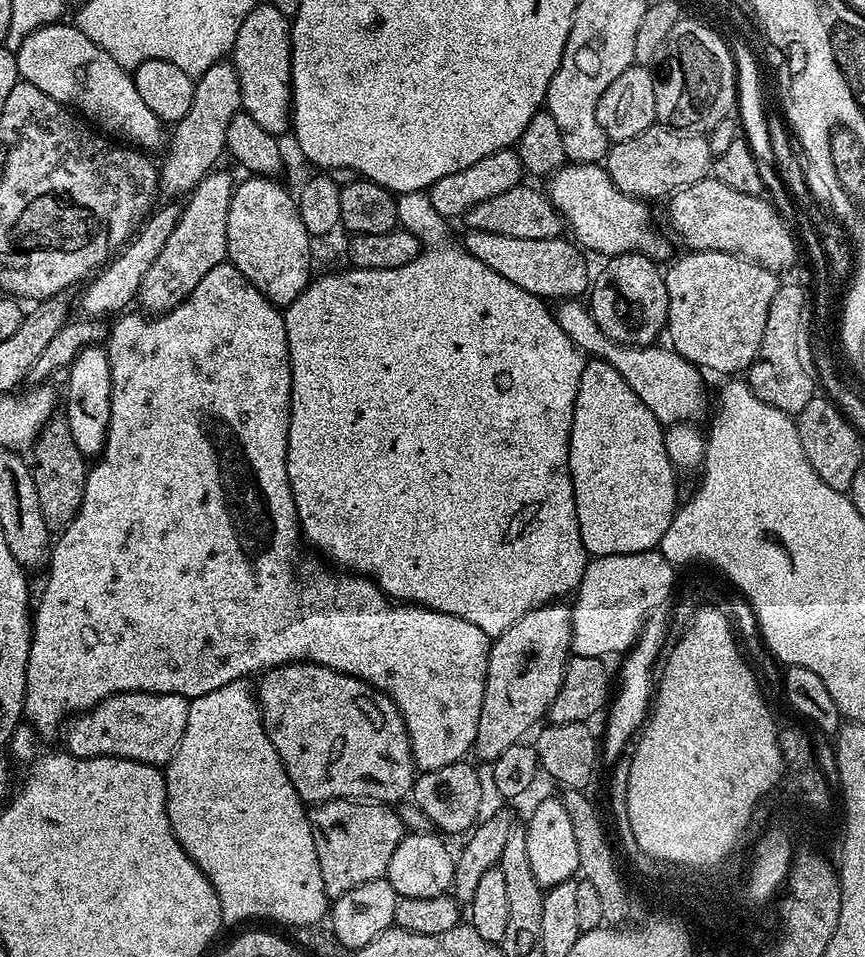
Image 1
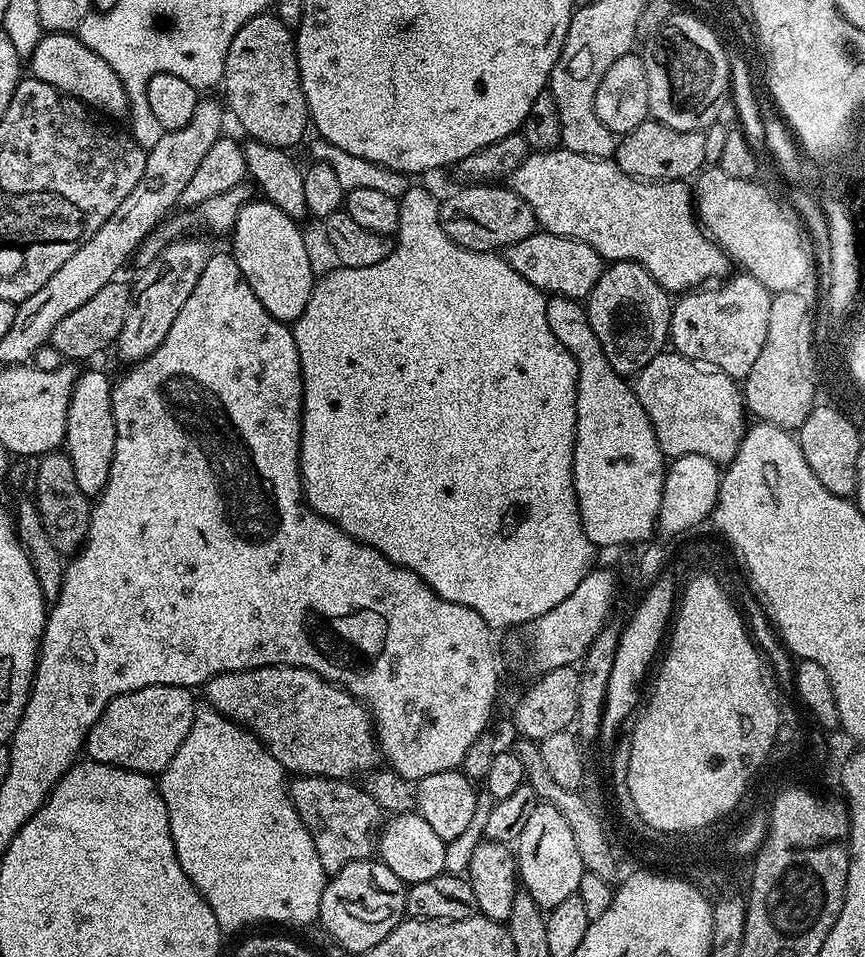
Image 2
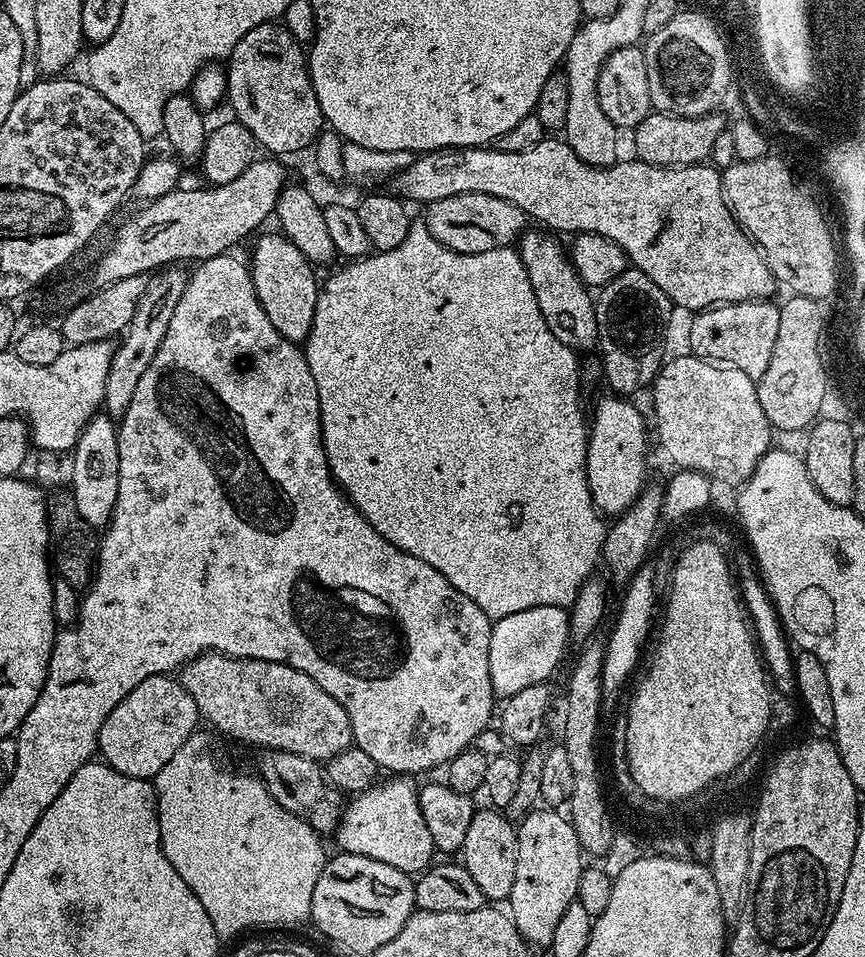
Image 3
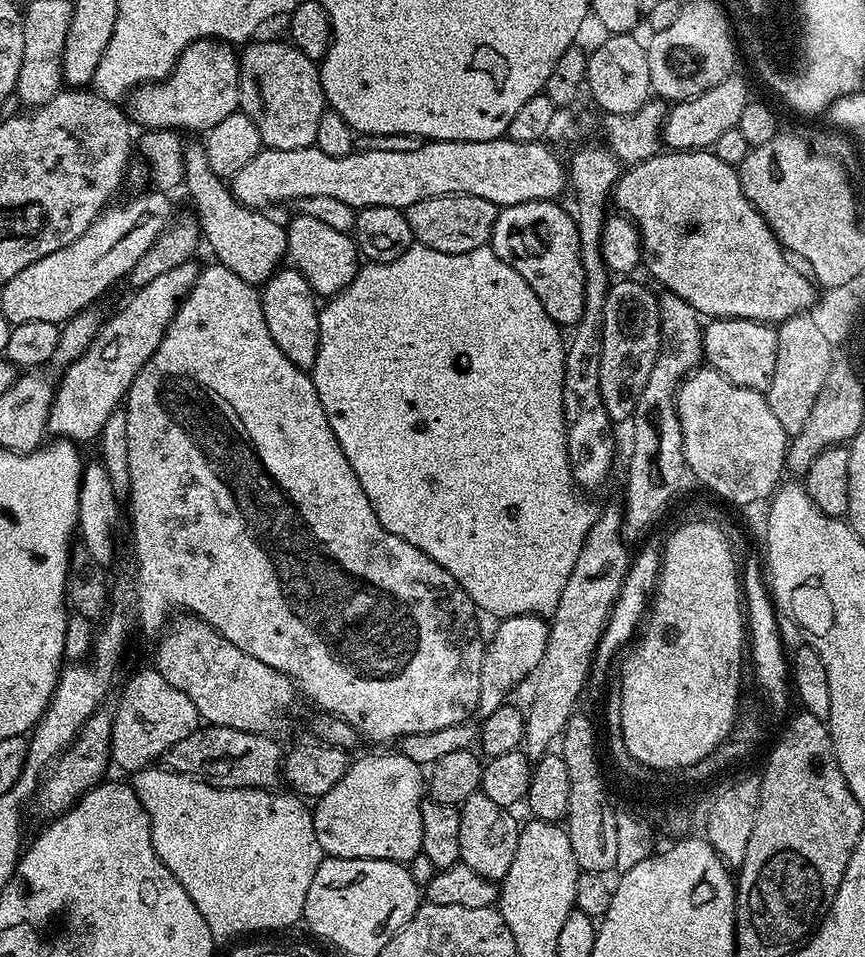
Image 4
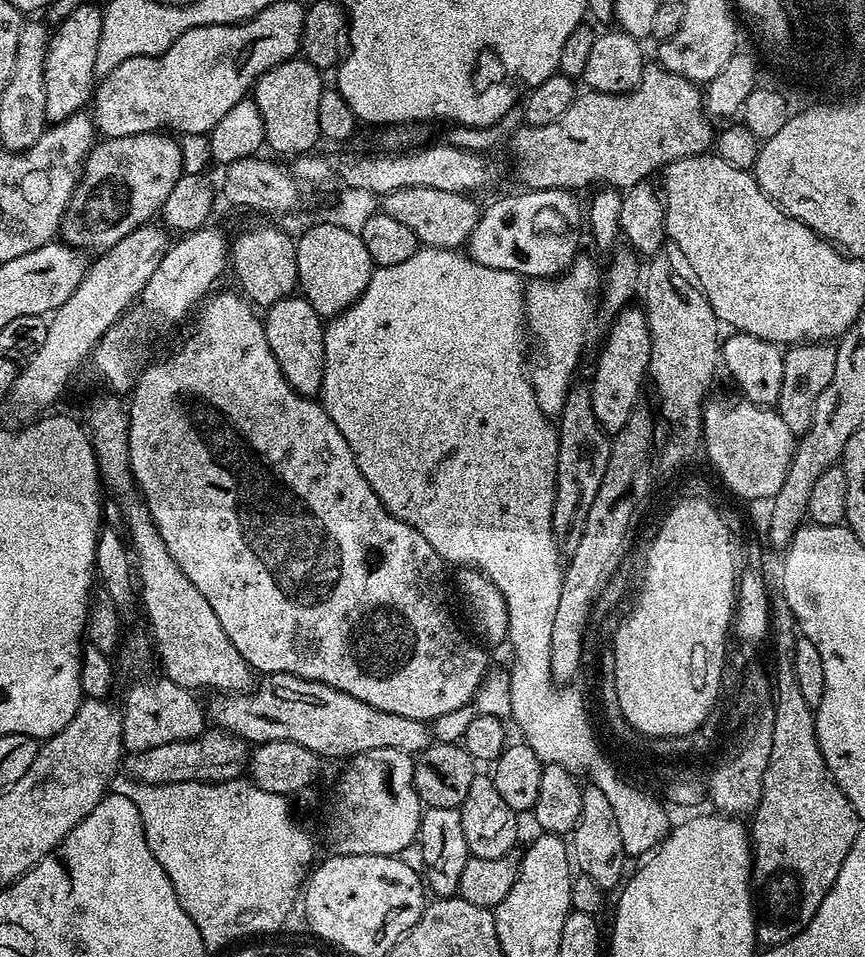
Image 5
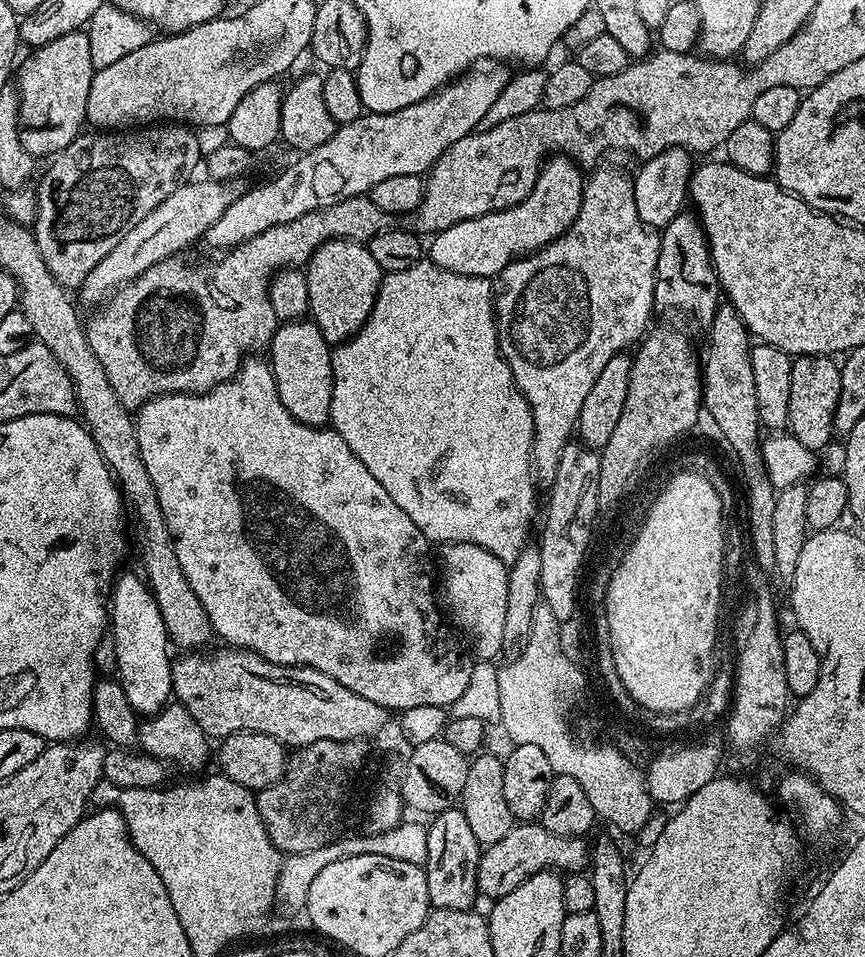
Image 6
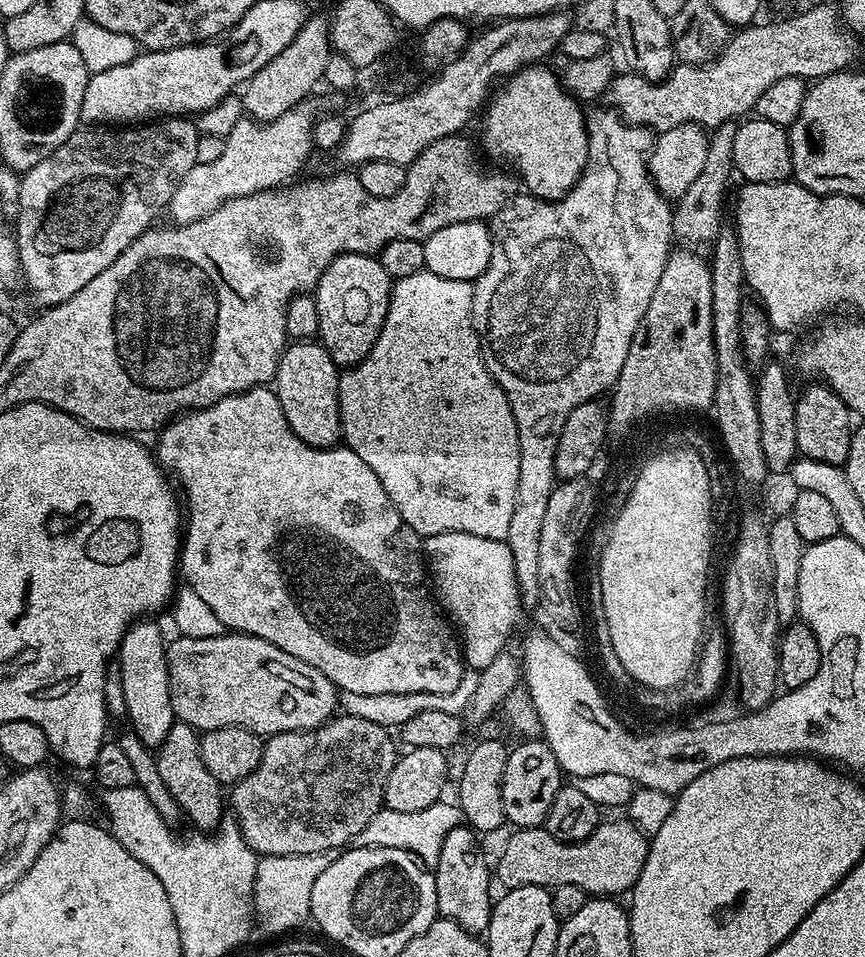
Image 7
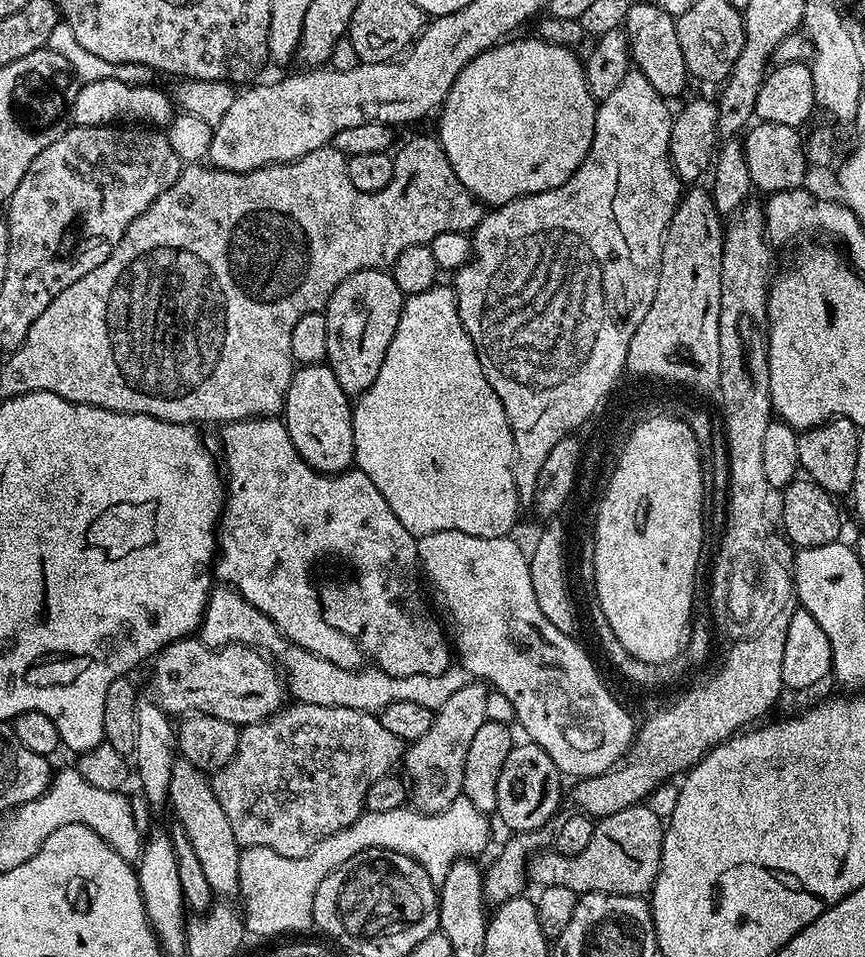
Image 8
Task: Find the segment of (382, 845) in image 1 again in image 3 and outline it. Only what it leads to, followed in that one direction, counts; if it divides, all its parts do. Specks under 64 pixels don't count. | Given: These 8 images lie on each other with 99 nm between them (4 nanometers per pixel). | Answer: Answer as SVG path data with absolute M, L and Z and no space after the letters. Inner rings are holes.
M268 750L261 756L264 757L260 760L259 775L268 793L278 802L278 806L305 820L321 837L331 837L340 825L346 800L340 789L329 782L323 767L315 760L282 750Z

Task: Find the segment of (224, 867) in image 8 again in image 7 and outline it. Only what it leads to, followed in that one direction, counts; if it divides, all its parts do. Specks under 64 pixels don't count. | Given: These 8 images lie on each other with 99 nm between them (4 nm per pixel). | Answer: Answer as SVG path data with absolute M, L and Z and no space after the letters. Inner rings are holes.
M175 723L170 734L161 742L154 752L158 774L162 774L162 782L166 782L166 790L174 794L174 802L178 802L181 813L193 825L193 829L205 834L219 828L221 820L226 816L226 796L222 793L222 786L206 770L206 762L202 762L202 750L200 749L200 736L197 729L189 724Z

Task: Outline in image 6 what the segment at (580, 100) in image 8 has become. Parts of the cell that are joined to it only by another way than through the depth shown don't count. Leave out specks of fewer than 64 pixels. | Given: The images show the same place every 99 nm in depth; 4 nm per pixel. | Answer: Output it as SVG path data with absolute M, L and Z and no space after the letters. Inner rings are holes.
M552 154L545 159L530 197L532 208L520 206L514 221L514 234L518 238L519 247L525 252L544 248L576 221L582 206L585 179L585 173L571 156Z

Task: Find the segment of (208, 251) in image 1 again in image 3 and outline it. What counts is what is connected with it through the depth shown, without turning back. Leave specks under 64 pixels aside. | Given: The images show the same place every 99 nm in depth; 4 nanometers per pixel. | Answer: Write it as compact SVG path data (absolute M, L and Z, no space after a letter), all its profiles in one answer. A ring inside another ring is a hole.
M166 266L149 279L146 292L142 294L142 299L134 312L134 318L131 319L113 351L102 408L105 415L111 417L114 422L118 422L124 416L139 379L146 372L146 367L150 366L162 338L165 337L166 327L169 326L174 314L174 307L178 306L178 301L185 292L189 273L180 268L183 267Z

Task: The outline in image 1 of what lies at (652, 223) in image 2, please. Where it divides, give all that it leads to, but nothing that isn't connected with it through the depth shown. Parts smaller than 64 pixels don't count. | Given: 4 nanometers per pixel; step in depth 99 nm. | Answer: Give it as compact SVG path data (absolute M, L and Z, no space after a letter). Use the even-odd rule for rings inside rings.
M568 162L563 168L552 173L547 184L548 199L564 217L564 223L570 232L572 228L571 235L578 241L581 249L589 253L597 252L600 258L640 252L657 262L669 259L668 240L652 229L652 216L644 205L647 203L643 199L620 192L618 186L614 186L614 182L608 177L607 167Z

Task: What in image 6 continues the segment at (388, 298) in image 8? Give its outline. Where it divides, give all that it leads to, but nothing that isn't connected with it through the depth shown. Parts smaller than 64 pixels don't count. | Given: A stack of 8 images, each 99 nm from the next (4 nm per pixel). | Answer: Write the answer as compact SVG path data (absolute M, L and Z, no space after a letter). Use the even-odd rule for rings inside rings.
M327 240L313 254L304 272L306 290L310 290L310 319L322 330L330 346L343 344L370 318L382 273L370 250L358 240Z

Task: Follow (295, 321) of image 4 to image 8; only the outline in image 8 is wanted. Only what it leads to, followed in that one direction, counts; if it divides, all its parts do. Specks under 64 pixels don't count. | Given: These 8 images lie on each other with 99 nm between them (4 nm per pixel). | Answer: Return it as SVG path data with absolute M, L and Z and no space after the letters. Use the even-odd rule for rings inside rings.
M327 363L305 364L293 371L290 390L284 399L282 419L288 428L290 442L294 442L294 450L298 450L315 472L334 476L353 467L356 455L352 404L342 386L338 386L338 378L334 378Z

